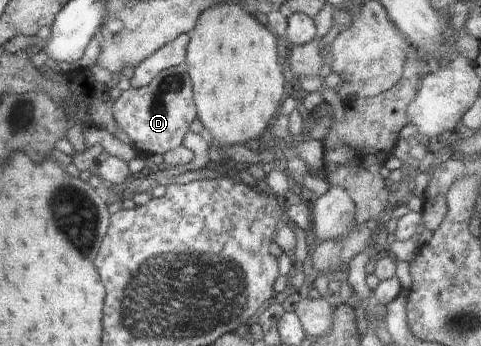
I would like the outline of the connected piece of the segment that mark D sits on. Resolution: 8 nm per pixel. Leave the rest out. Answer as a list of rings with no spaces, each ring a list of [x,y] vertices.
[[[185,65],[161,71],[147,86],[130,88],[115,100],[113,115],[121,133],[136,145],[143,156],[167,154],[180,147],[189,126],[197,117],[193,102],[192,82]]]

